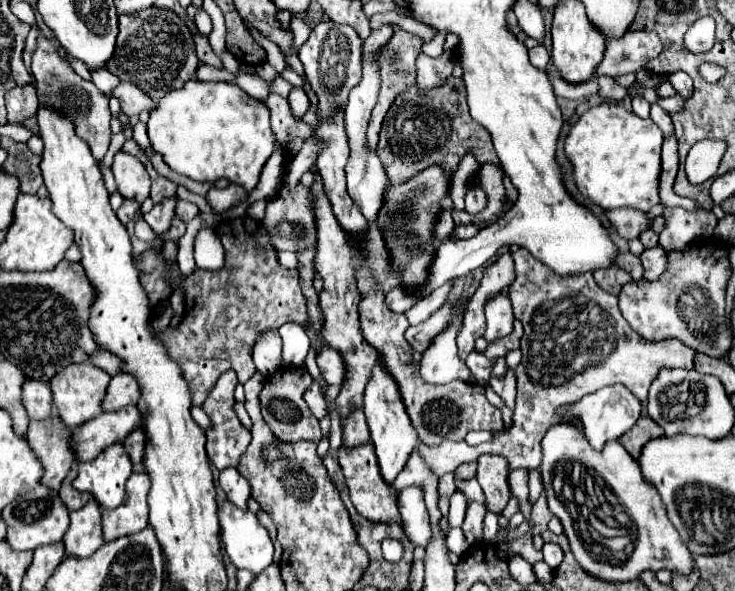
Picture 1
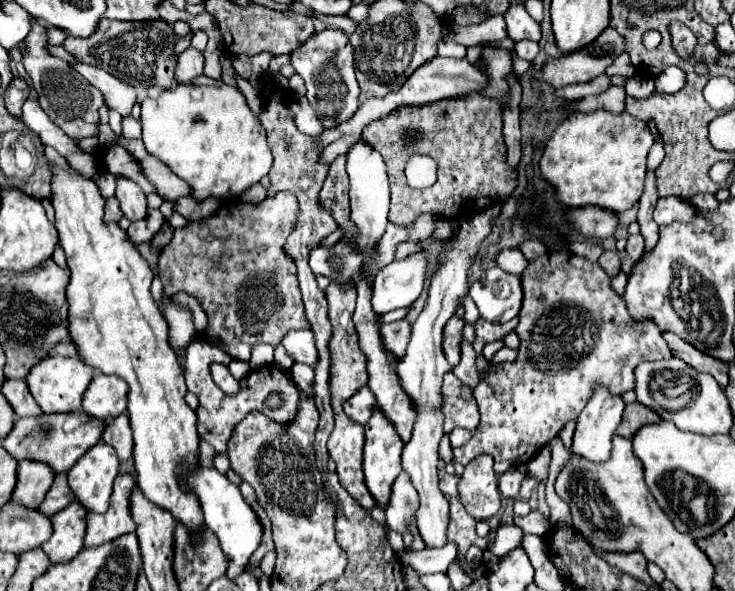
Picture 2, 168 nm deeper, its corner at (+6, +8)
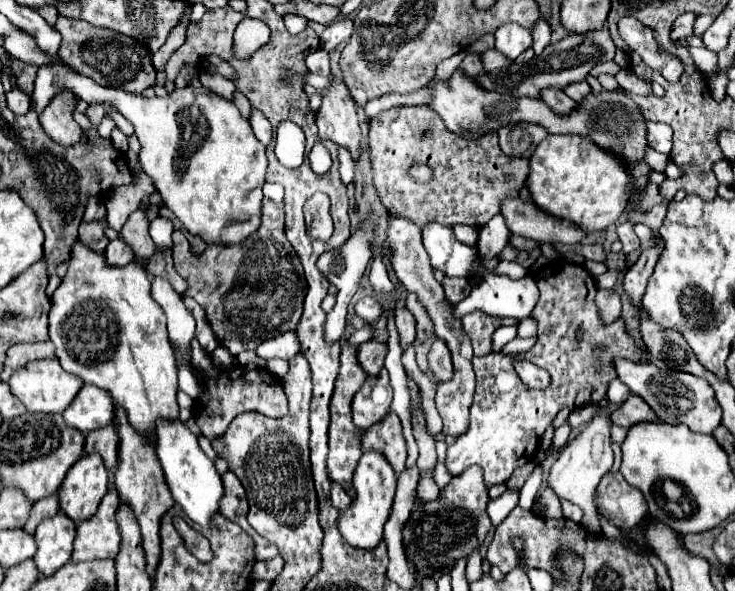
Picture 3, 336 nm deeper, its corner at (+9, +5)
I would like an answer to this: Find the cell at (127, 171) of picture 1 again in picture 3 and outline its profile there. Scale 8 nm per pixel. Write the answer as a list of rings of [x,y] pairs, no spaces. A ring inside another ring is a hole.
[[[137,209],[129,219],[125,221],[125,227],[121,229],[121,237],[133,247],[135,259],[145,259],[155,253],[155,243],[149,235],[149,219],[145,209]]]

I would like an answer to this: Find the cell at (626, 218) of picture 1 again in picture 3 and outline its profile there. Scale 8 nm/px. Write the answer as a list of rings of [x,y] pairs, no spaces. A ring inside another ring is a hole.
[[[507,199],[501,205],[501,215],[505,217],[507,227],[513,235],[521,235],[537,243],[577,245],[589,237],[589,233],[581,231],[577,223],[549,217],[533,201],[523,203],[521,199]]]

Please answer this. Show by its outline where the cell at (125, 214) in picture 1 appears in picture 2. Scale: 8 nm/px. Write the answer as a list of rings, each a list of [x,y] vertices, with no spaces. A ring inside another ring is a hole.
[[[108,198],[104,210],[106,210],[104,212],[104,220],[106,222],[118,222],[122,218],[122,212],[120,212],[120,206],[118,206],[118,200],[116,198]]]

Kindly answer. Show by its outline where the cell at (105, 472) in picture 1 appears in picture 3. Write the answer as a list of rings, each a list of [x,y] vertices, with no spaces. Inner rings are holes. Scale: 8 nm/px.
[[[83,455],[63,479],[57,495],[61,511],[75,521],[85,521],[107,493],[107,469],[101,455]]]

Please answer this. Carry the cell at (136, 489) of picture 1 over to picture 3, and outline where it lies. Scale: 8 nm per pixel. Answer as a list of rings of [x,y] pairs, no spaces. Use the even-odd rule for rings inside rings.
[[[109,489],[97,509],[97,513],[87,519],[87,521],[81,521],[77,523],[77,537],[75,537],[75,543],[73,543],[73,561],[79,563],[79,561],[93,561],[93,559],[115,559],[117,557],[117,551],[119,551],[119,545],[121,545],[121,531],[119,531],[119,525],[117,525],[117,519],[115,519],[115,511],[119,509],[119,491],[117,489]]]

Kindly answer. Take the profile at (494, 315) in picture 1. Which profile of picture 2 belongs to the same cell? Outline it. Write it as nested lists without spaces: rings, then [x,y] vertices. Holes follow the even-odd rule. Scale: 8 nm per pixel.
[[[494,266],[470,286],[470,296],[482,318],[504,324],[518,316],[522,308],[522,278]]]

